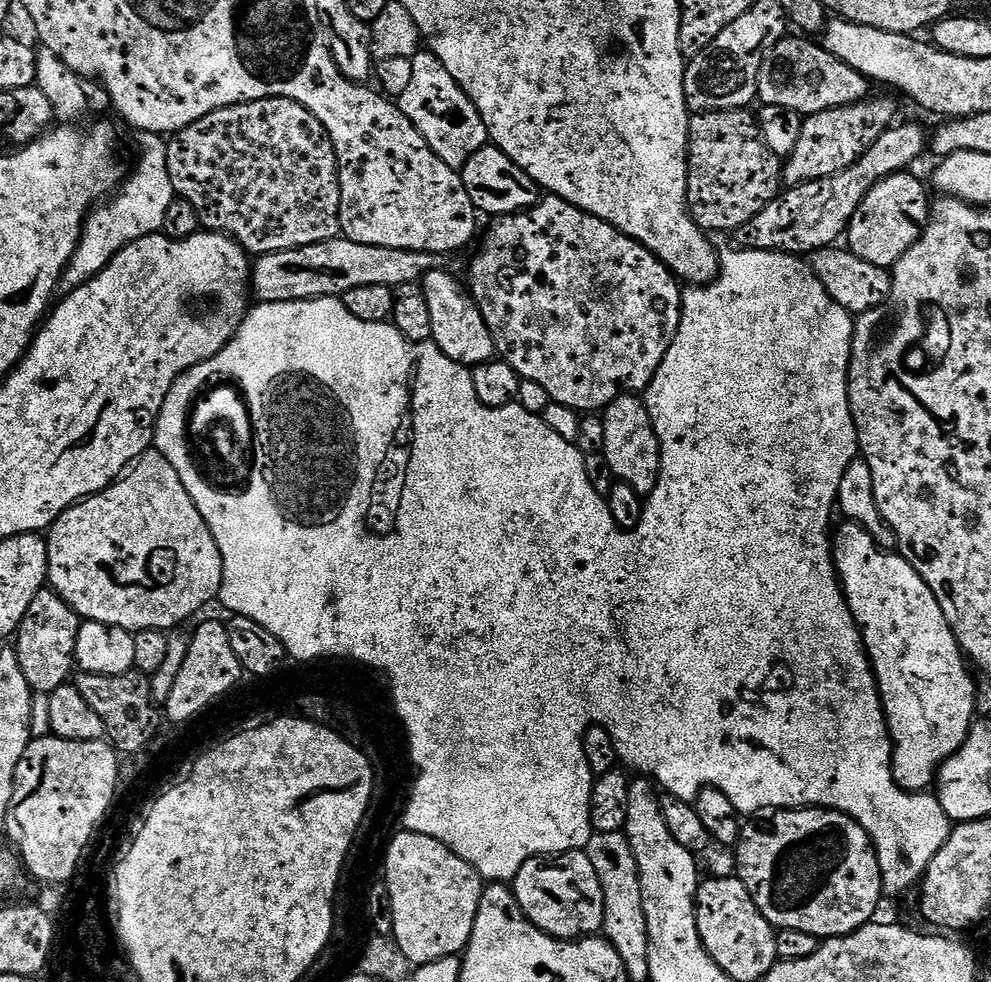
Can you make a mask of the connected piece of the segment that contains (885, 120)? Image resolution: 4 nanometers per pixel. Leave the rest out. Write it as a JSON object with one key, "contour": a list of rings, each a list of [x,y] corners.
{"contour":[[[869,98],[848,107],[831,108],[807,117],[795,148],[785,159],[783,183],[787,187],[796,187],[848,169],[895,123],[895,116],[896,106],[890,99]]]}

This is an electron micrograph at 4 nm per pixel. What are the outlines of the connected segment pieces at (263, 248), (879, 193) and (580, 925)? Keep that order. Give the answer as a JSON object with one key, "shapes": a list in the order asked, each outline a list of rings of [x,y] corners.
{"shapes":[[[[271,96],[258,102],[246,102],[222,110],[214,110],[214,114],[206,114],[206,118],[175,133],[174,138],[167,141],[167,146],[170,179],[176,193],[184,193],[185,188],[200,188],[204,193],[200,202],[202,205],[208,206],[208,211],[200,210],[196,214],[197,218],[204,223],[203,227],[209,232],[219,232],[222,236],[229,236],[244,249],[245,253],[259,258],[270,255],[272,252],[292,251],[295,248],[326,242],[341,235],[340,171],[336,161],[336,151],[332,145],[332,135],[322,126],[322,122],[318,122],[318,118],[314,114],[310,114],[310,110],[306,110],[306,106],[281,96]]],[[[911,171],[895,172],[886,179],[879,180],[866,194],[866,198],[858,206],[858,210],[852,216],[846,233],[847,247],[857,259],[865,265],[873,264],[875,267],[885,270],[891,269],[906,254],[906,250],[913,248],[920,240],[924,232],[924,226],[928,222],[930,197],[924,189],[924,184],[916,176],[911,176]]],[[[564,854],[532,856],[511,881],[512,893],[524,917],[541,928],[547,936],[573,940],[585,934],[596,934],[604,926],[604,894],[599,883],[588,885],[588,876],[576,858]]]]}

